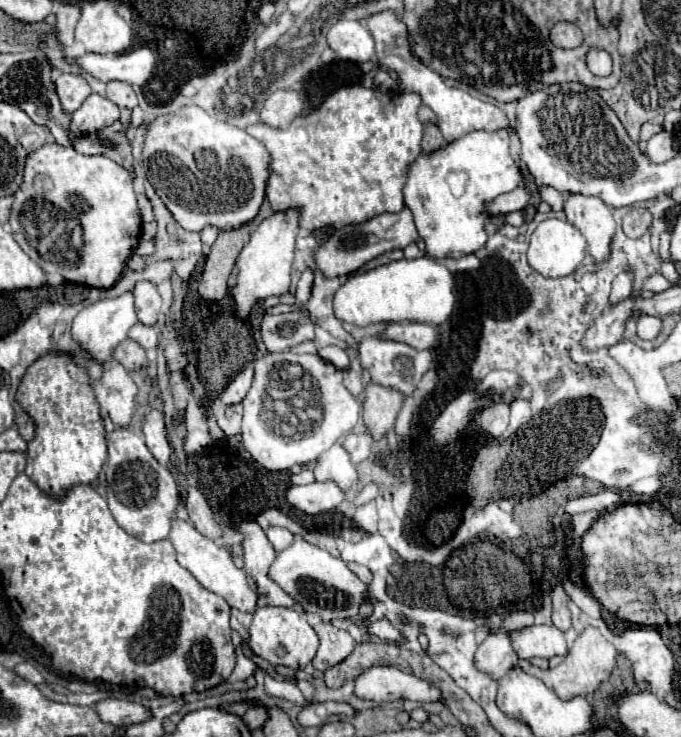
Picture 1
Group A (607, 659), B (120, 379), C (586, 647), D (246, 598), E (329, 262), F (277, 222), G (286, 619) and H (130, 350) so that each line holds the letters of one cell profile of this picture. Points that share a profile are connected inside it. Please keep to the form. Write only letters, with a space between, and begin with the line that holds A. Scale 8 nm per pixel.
A C
B
D
E
F
G
H

